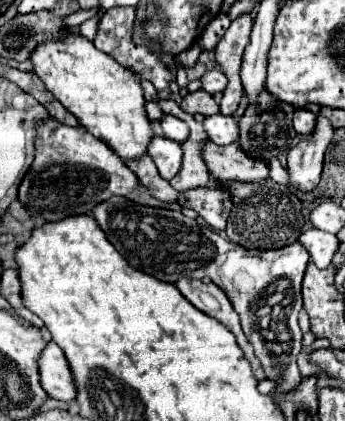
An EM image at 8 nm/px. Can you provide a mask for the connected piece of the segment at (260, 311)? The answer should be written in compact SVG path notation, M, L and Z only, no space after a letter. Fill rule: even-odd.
M110 197L98 203L92 213L108 241L132 267L140 267L140 271L166 283L176 283L182 277L202 279L206 275L228 295L234 311L240 315L242 331L262 363L266 379L276 383L276 389L270 393L276 403L302 383L296 365L296 355L302 349L298 311L302 309L302 277L310 257L298 241L282 249L244 249L222 239L198 219L186 217L182 211L138 205L126 197ZM280 279L288 281L290 293L272 289L272 283Z

